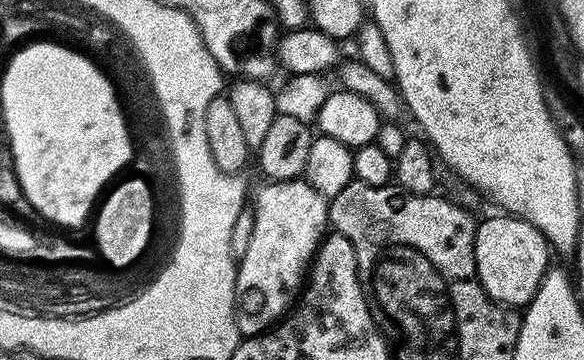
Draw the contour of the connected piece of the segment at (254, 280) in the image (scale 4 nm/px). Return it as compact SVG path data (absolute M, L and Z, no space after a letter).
M303 178L265 184L257 189L256 204L250 207L254 231L236 273L236 330L244 337L264 334L297 302L306 268L330 227L329 200Z

